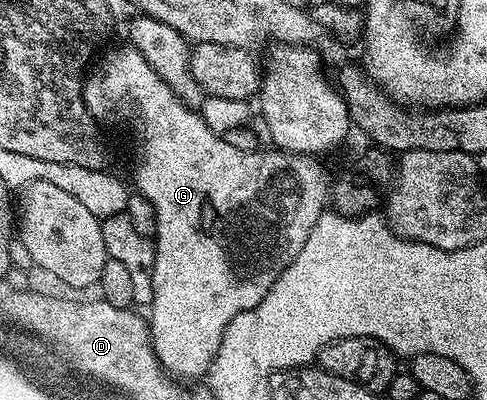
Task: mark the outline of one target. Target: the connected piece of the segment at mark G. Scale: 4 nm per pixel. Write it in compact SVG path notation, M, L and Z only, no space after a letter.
M130 43L122 44L116 49L109 50L103 58L100 56L90 66L89 72L83 79L83 102L96 121L100 123L116 121L117 124L123 125L128 121L132 131L135 132L136 139L139 140L139 146L135 149L134 188L142 197L149 199L149 203L153 203L157 215L157 227L153 238L155 248L155 264L152 267L153 299L149 306L151 341L156 357L172 378L199 377L202 373L204 376L210 370L211 360L217 355L219 344L225 335L225 327L229 327L231 320L241 311L249 311L257 307L257 303L265 299L273 283L283 274L285 267L289 267L289 263L297 259L297 251L305 247L305 239L309 239L309 231L313 231L313 223L317 223L317 219L328 208L329 179L327 181L326 171L315 162L318 160L306 153L288 153L285 149L274 147L239 150L237 146L231 146L223 135L215 133L204 123L202 116L196 110L187 109L185 103L181 103L181 99L177 99L177 95L169 91L165 79L161 79L161 75L153 71L145 55L141 55Z

